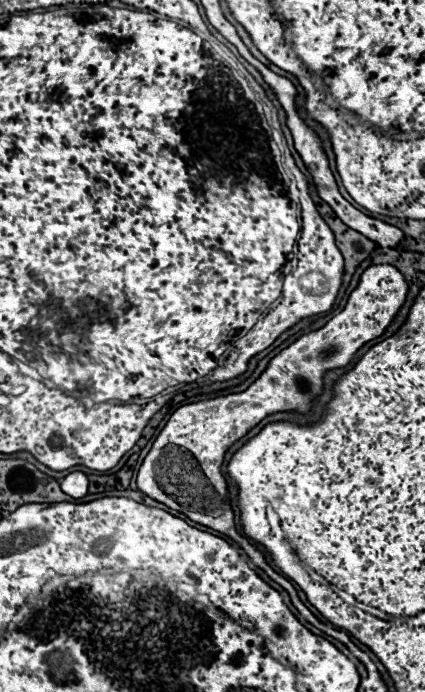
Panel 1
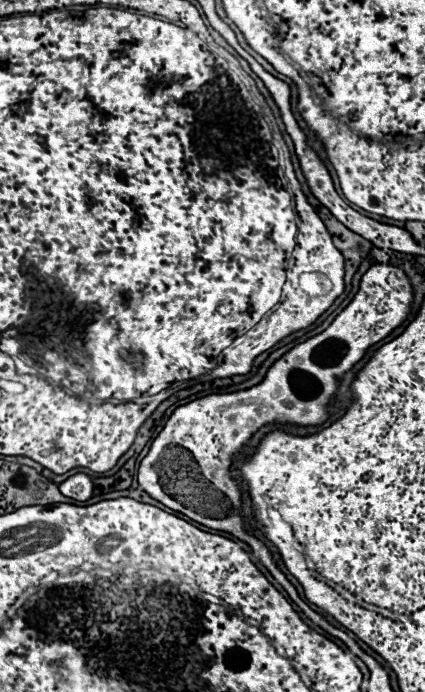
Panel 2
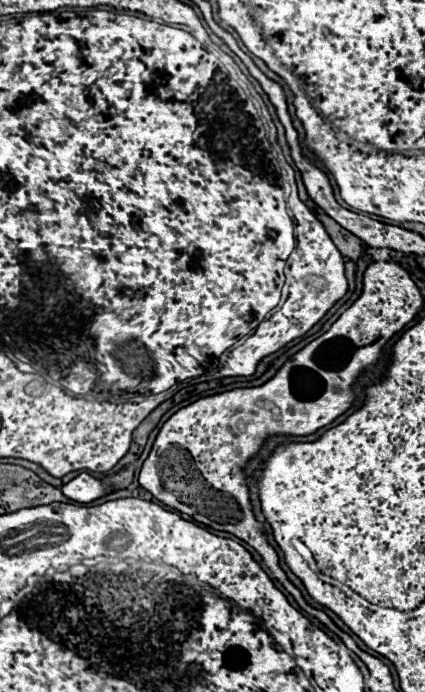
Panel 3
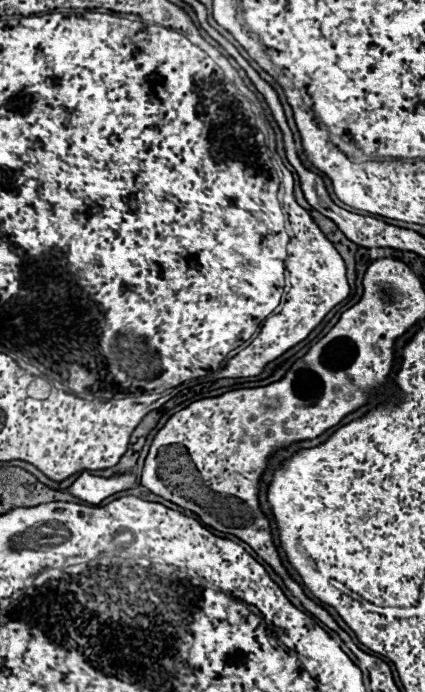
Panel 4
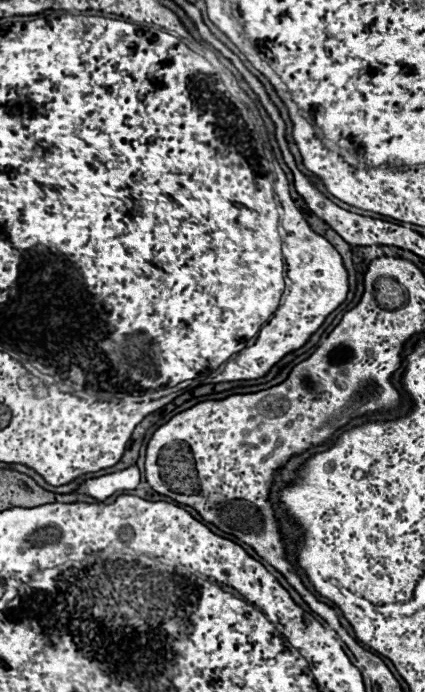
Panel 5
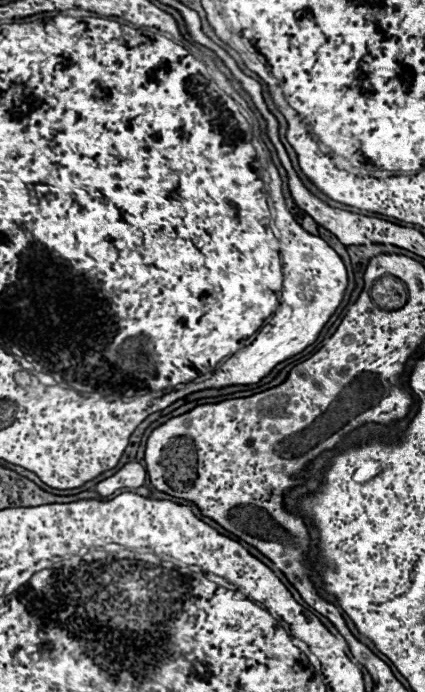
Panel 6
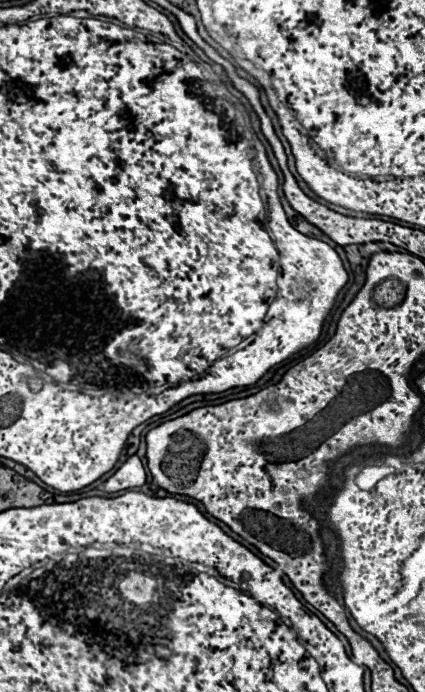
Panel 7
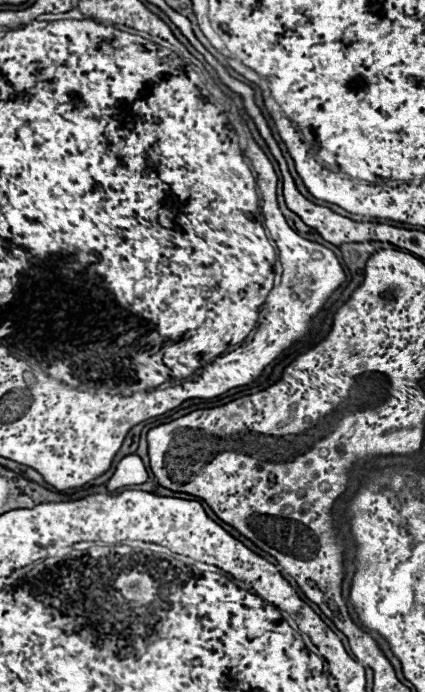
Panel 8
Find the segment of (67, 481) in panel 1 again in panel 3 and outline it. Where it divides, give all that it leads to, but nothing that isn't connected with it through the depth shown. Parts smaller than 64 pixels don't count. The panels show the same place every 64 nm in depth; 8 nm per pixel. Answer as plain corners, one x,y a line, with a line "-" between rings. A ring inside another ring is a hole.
82,472
80,476
76,476
68,484
64,484
62,492
76,502
92,502
92,500
98,500
98,498
114,492
114,488
110,484
104,486
98,478

